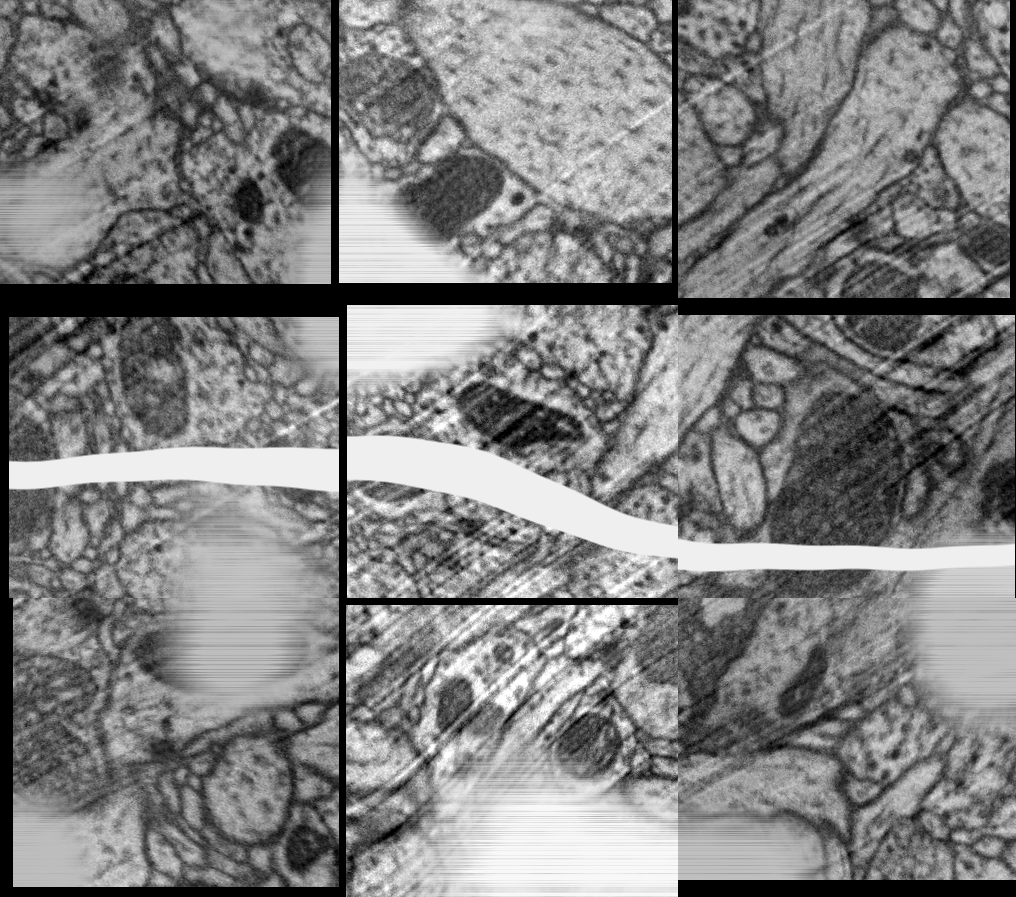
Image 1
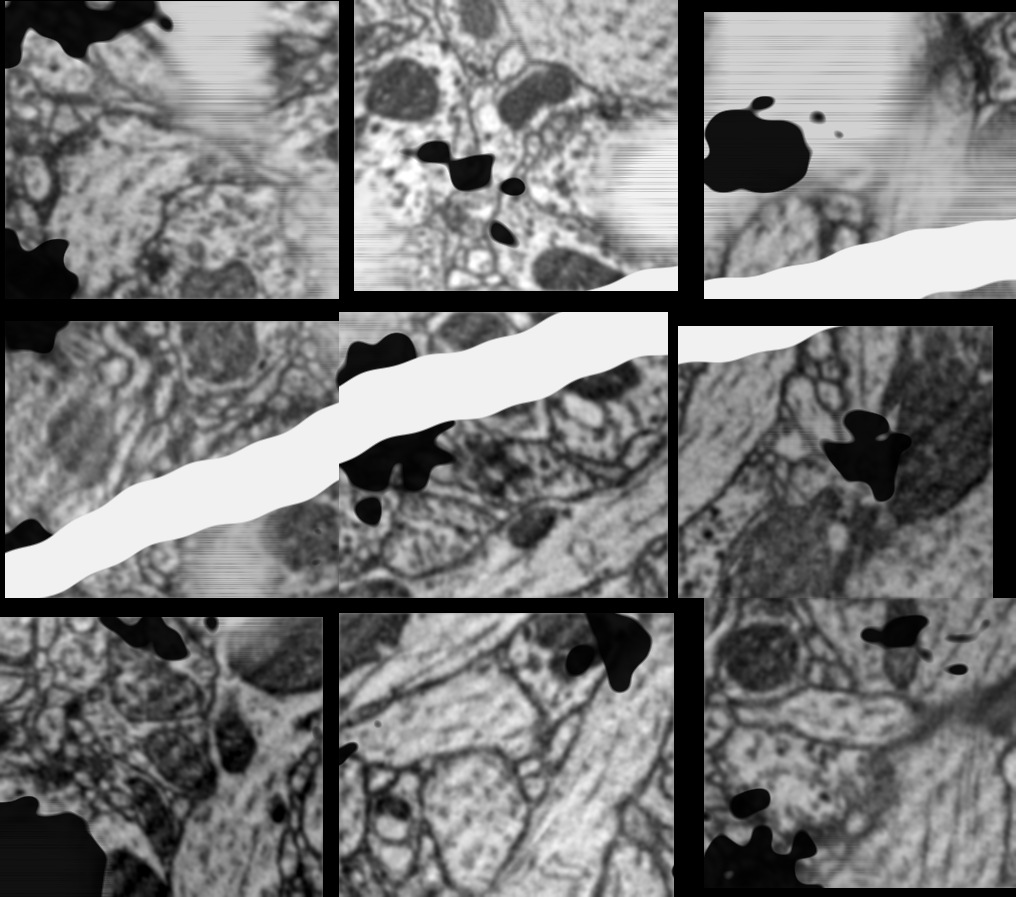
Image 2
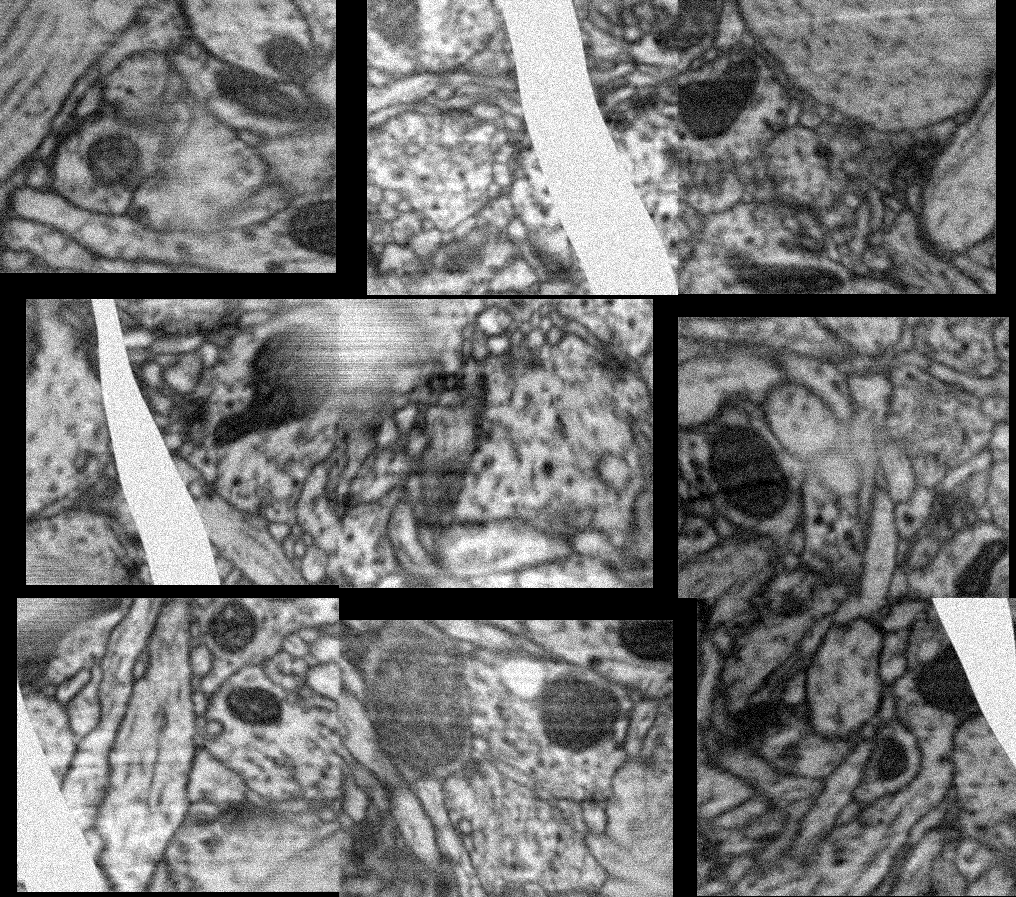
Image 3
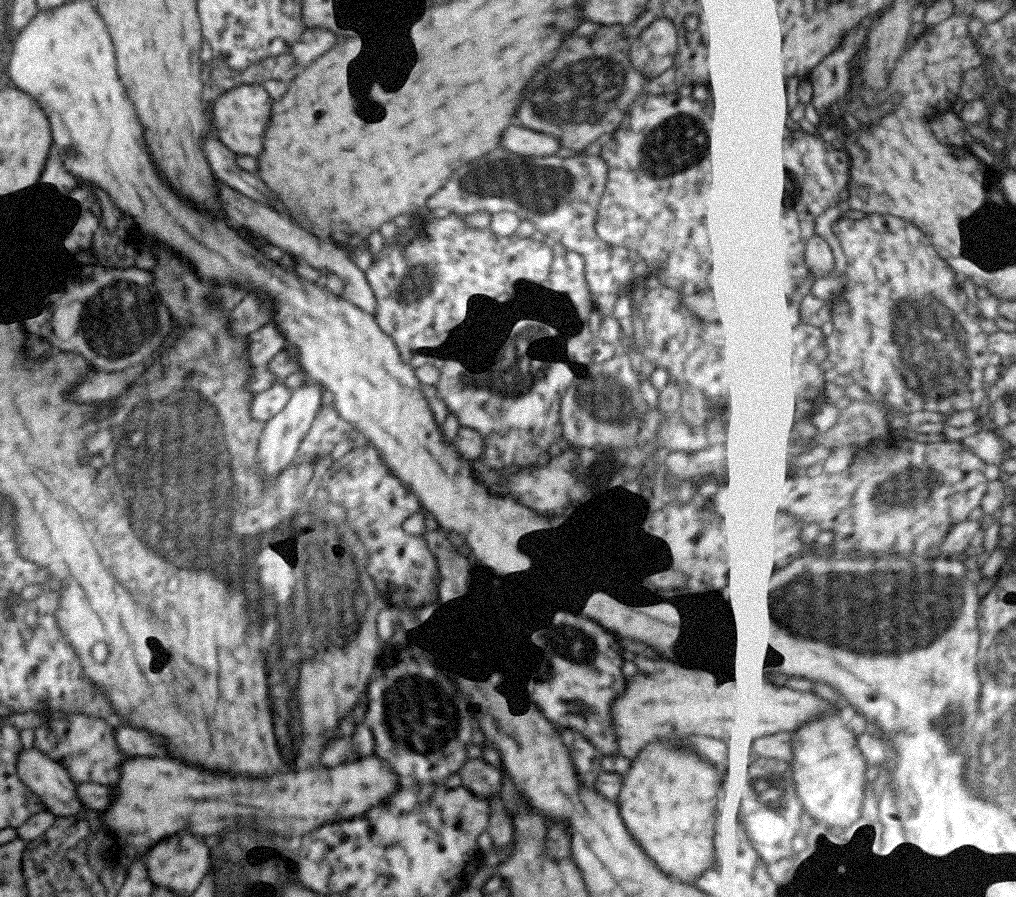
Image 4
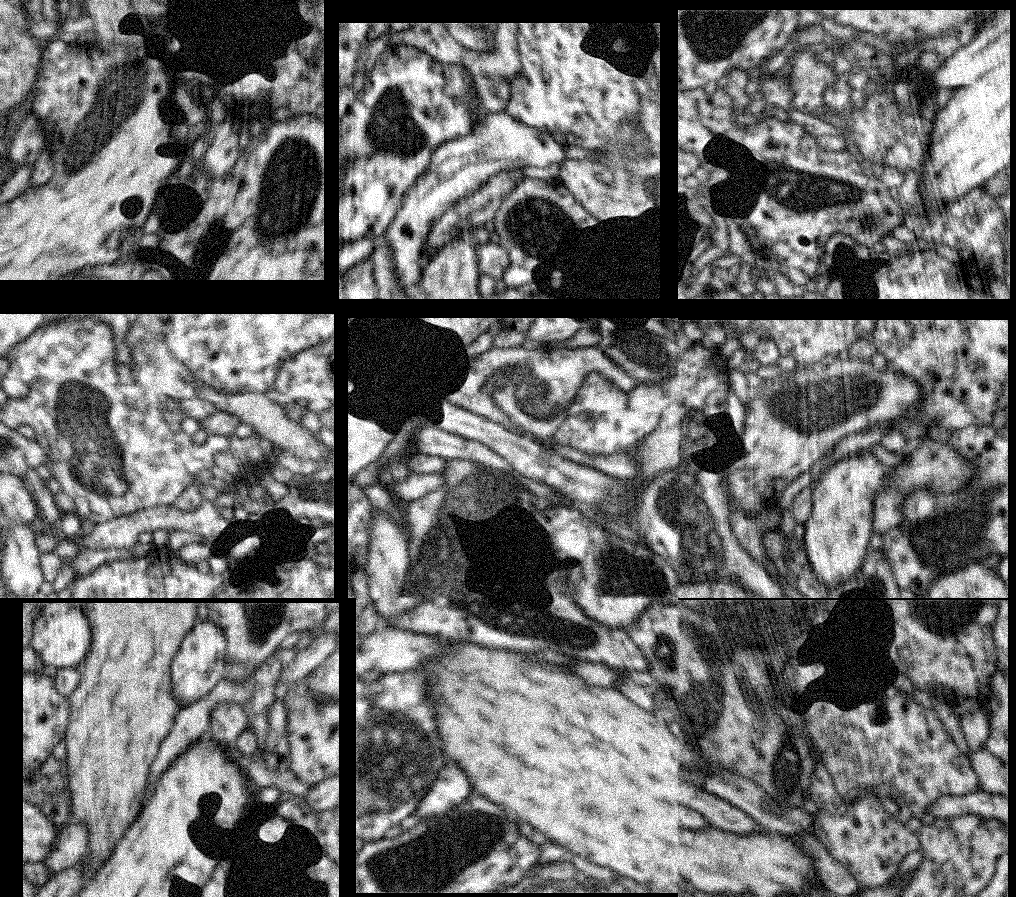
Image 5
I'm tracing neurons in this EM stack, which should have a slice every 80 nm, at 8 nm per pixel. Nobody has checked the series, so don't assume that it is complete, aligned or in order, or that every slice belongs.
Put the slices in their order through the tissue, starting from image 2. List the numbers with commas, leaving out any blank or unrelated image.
2, 4, 1, 5, 3

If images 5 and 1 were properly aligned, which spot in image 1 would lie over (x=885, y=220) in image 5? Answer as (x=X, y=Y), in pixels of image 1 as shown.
(x=610, y=454)

